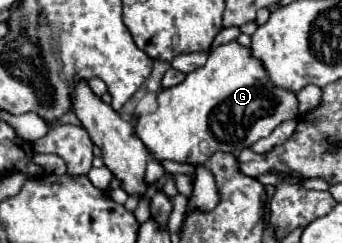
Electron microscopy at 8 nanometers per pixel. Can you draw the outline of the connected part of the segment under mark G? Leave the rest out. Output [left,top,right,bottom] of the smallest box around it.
[136,40,300,164]

